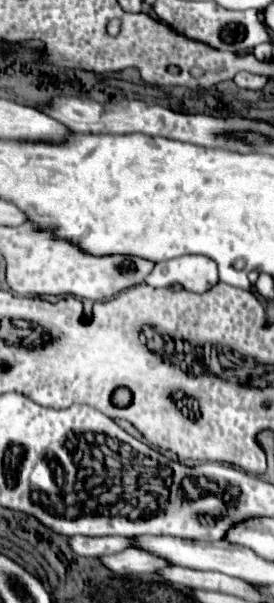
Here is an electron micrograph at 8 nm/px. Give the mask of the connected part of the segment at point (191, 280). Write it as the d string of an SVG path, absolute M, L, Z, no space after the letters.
M180 256L164 260L154 266L146 284L162 288L170 284L182 284L186 290L202 294L208 292L218 282L218 268L206 256Z

